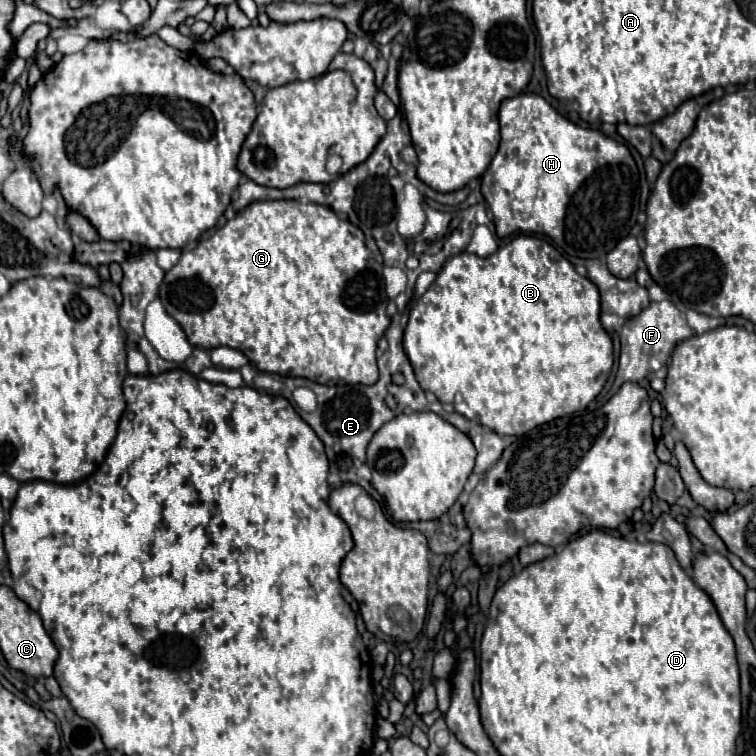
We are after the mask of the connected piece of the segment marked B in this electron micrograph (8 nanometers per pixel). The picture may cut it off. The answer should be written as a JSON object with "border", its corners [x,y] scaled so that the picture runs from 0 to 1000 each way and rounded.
{"border":[[[689,310],[644,341],[634,341],[628,336],[610,333],[610,336],[594,341],[594,347],[589,347],[589,352],[581,357],[581,362],[575,368],[575,376],[575,384],[567,381],[560,392],[554,392],[549,397],[549,402],[541,413],[541,426],[538,426],[536,444],[533,444],[533,460],[549,489],[549,497],[552,497],[552,505],[557,508],[557,513],[562,519],[573,519],[583,534],[599,534],[602,545],[612,548],[618,556],[631,556],[634,561],[647,563],[652,571],[657,571],[663,577],[689,577],[700,569],[705,569],[708,563],[716,563],[734,553],[745,553],[758,545],[774,542],[779,537],[779,532],[787,529],[787,524],[798,516],[800,503],[811,484],[811,455],[808,455],[806,442],[800,439],[800,434],[792,426],[792,415],[795,415],[792,384],[790,384],[790,378],[784,378],[784,373],[779,373],[779,368],[766,365],[761,360],[761,354],[755,352],[755,347],[747,344],[724,317]]]}

